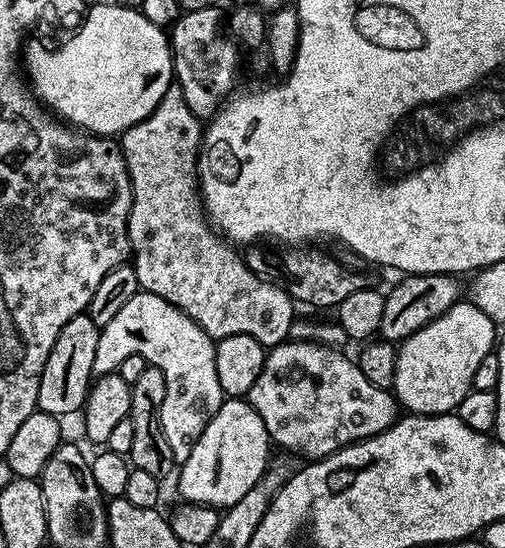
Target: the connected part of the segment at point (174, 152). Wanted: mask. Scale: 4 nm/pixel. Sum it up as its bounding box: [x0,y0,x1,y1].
[119,86,295,349]

